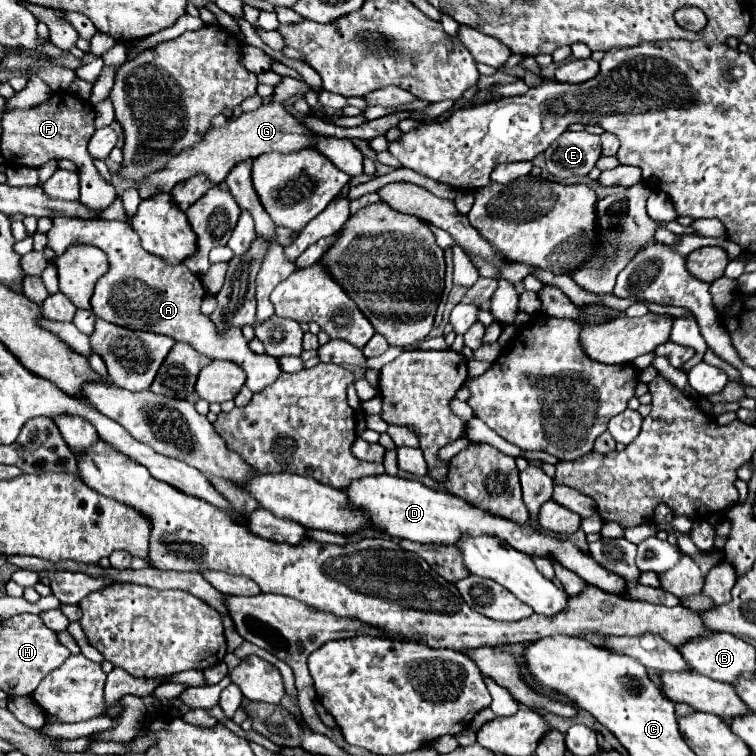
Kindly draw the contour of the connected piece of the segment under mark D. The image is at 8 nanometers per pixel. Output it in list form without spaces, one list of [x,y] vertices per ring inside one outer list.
[[[389,474],[365,476],[365,478],[353,480],[349,484],[349,488],[345,488],[345,494],[347,494],[349,504],[367,516],[369,528],[387,532],[389,536],[395,536],[395,538],[407,538],[407,540],[421,542],[421,544],[429,544],[429,542],[455,544],[455,540],[457,540],[457,536],[461,536],[461,532],[469,532],[473,536],[495,534],[501,540],[505,540],[509,546],[513,546],[521,552],[527,552],[529,556],[555,558],[557,562],[565,564],[565,568],[579,574],[587,584],[593,584],[605,592],[621,594],[623,588],[627,586],[625,580],[621,580],[619,576],[613,576],[611,572],[605,572],[605,568],[601,568],[589,554],[583,554],[575,544],[549,538],[531,526],[519,526],[509,520],[489,516],[489,514],[473,508],[465,500],[461,500],[445,490],[431,490],[417,480],[405,480],[405,478],[389,476]]]

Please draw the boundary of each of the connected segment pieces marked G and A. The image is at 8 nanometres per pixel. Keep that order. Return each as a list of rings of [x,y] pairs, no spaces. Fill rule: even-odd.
[[[283,76],[281,82],[275,86],[275,92],[273,92],[273,98],[269,104],[263,104],[253,112],[243,112],[237,120],[231,118],[231,122],[225,128],[215,128],[215,126],[209,128],[209,134],[205,136],[205,140],[201,140],[201,144],[187,148],[185,152],[181,152],[173,160],[169,160],[167,168],[141,180],[139,182],[141,198],[153,196],[153,192],[157,192],[157,190],[159,192],[171,192],[177,182],[187,180],[189,176],[195,176],[199,172],[207,174],[211,178],[211,182],[219,184],[225,180],[227,172],[237,162],[241,162],[245,158],[255,158],[255,156],[265,154],[265,152],[285,152],[287,154],[287,152],[307,148],[313,134],[305,126],[301,126],[301,122],[295,120],[283,106],[285,100],[289,100],[291,96],[303,96],[307,90],[309,88],[301,80],[295,80],[291,76]]]
[[[53,216],[53,228],[47,232],[47,247],[53,249],[55,257],[61,256],[69,244],[87,242],[101,248],[109,258],[109,270],[103,274],[91,298],[91,310],[97,318],[125,326],[129,330],[145,330],[165,334],[173,340],[189,342],[197,352],[209,358],[221,358],[235,362],[247,374],[247,386],[251,392],[259,392],[273,384],[281,376],[279,360],[269,354],[255,354],[239,328],[225,328],[223,332],[215,322],[201,312],[205,288],[201,278],[193,274],[185,264],[169,264],[167,260],[149,254],[141,248],[139,236],[133,232],[129,222],[111,220],[83,220],[77,216]]]

